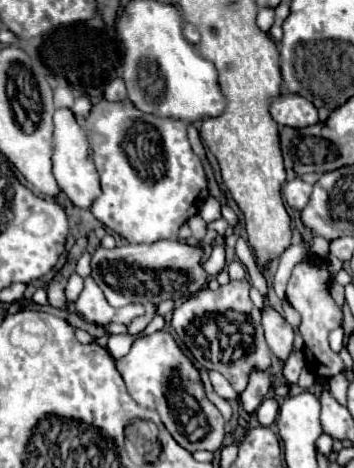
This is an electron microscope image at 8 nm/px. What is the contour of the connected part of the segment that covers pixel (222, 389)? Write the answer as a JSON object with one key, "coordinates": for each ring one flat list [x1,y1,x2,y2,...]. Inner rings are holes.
{"coordinates":[[209,371,209,379,211,379,213,389,217,391,217,395,221,395,223,399,237,399,237,397,239,397,239,393,229,385,229,381,227,381,221,373]]}

